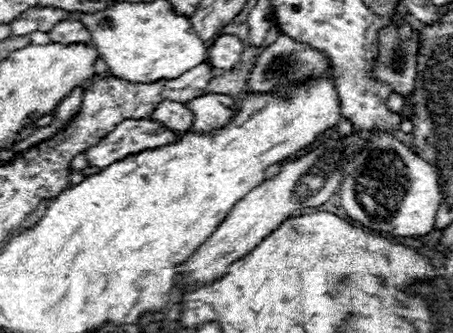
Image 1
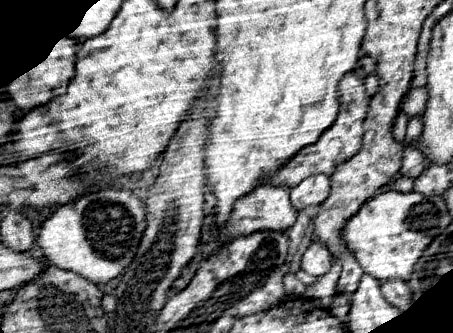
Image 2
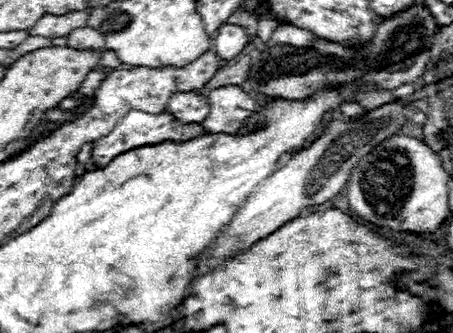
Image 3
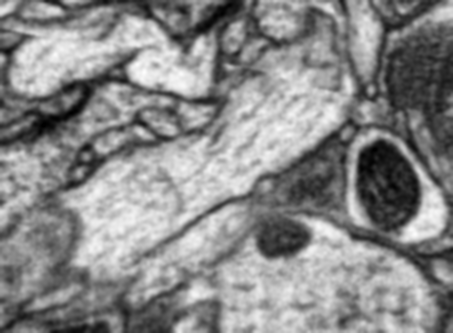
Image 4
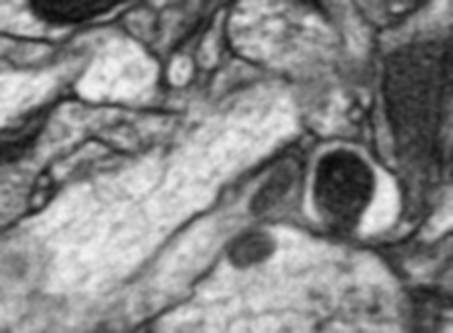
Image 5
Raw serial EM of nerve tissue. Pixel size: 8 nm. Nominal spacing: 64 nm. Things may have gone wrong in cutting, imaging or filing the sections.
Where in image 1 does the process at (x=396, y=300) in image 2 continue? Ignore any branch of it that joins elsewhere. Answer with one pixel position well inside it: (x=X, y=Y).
(x=186, y=2)

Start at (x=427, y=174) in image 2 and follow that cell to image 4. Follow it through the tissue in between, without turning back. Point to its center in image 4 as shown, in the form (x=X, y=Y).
(x=33, y=9)

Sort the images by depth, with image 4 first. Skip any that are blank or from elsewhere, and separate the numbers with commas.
4, 5, 1, 3, 2

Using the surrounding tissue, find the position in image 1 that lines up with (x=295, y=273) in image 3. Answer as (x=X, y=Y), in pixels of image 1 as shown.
(x=290, y=279)

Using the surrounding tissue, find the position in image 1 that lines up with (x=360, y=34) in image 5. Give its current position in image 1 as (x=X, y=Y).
(x=400, y=22)

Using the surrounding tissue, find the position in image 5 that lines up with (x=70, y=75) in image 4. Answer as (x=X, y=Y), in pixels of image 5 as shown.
(x=26, y=104)

